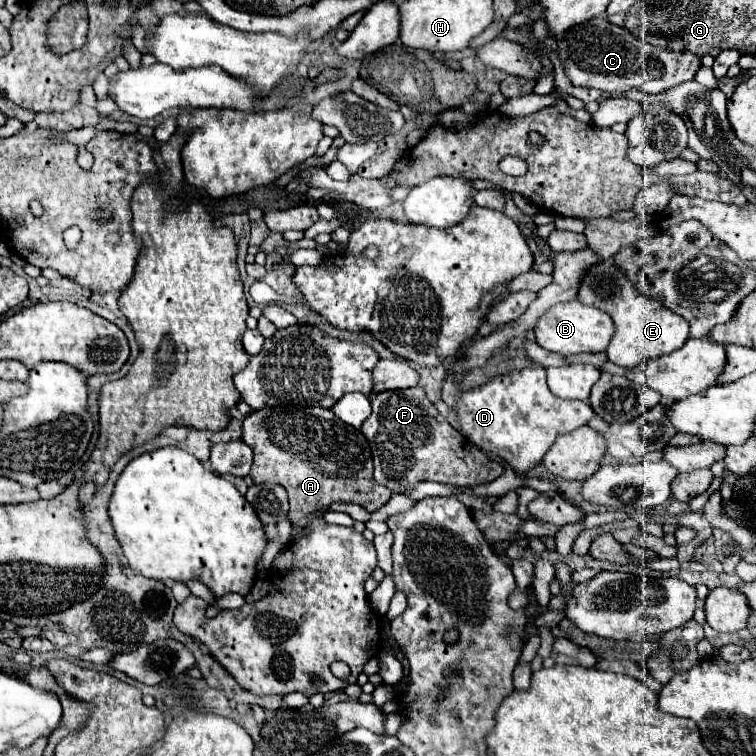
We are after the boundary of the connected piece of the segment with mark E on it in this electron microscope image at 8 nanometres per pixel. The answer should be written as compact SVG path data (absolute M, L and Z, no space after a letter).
M599 261L585 271L577 299L585 305L605 311L613 319L615 335L607 347L607 357L615 365L627 369L637 367L643 361L679 349L689 337L689 325L683 321L683 317L665 309L653 297L645 297L643 293L637 293L633 281L629 281L629 277L625 277L625 273L621 273L621 269L617 269L617 265L613 265L611 261Z

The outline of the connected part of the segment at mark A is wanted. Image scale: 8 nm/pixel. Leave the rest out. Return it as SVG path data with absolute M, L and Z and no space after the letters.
M263 407L259 411L251 411L243 419L243 437L253 451L253 467L251 477L255 483L277 483L289 495L289 519L299 521L313 513L317 507L329 507L333 503L357 503L363 505L369 513L383 507L391 493L387 487L377 485L373 481L373 459L371 449L365 435L345 425L335 417L331 409L323 407Z

